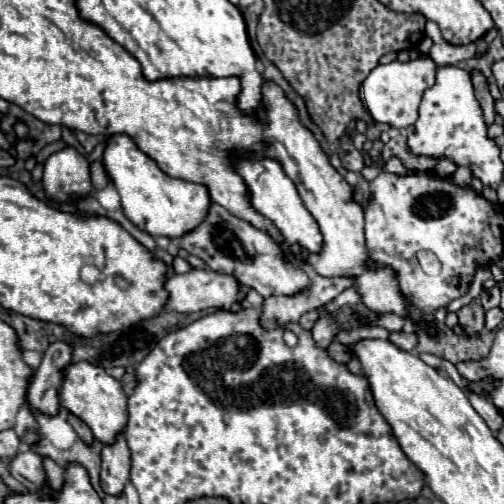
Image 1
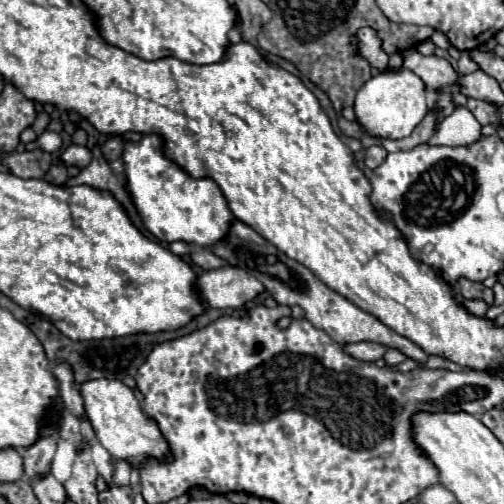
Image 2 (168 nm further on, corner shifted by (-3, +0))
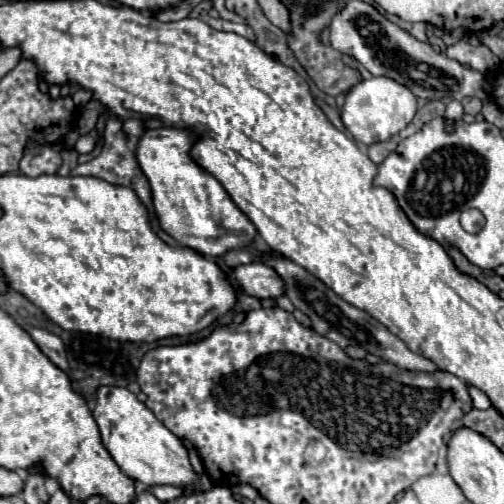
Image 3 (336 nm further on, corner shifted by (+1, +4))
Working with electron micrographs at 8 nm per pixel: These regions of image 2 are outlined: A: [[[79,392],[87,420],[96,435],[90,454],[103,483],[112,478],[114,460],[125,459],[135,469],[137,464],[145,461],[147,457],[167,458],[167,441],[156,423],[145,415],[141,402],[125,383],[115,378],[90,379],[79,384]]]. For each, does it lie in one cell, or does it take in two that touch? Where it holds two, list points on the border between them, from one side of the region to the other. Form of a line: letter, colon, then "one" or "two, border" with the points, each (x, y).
A: two, border (97, 439), (105, 449), (114, 459)

